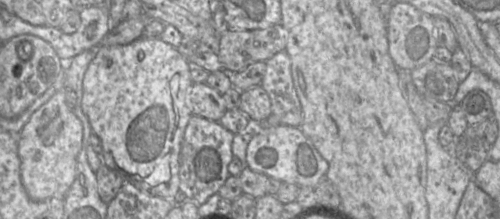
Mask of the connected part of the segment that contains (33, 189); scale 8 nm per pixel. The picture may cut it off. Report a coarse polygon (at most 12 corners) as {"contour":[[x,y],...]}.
{"contour":[[60,89],[17,137],[34,201],[64,197],[83,126]]}

